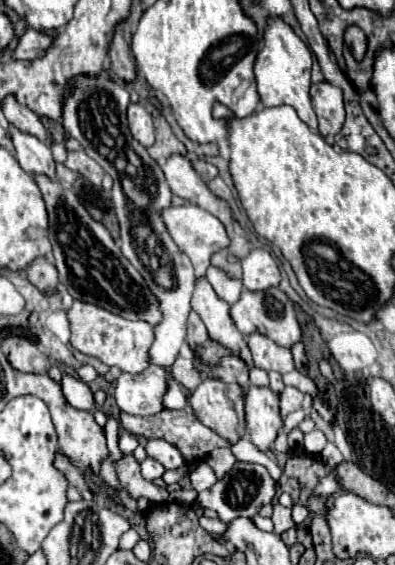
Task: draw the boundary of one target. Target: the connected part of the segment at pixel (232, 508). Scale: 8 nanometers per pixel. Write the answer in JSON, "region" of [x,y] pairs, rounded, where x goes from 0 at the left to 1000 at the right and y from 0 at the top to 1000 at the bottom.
{"region":[[[595,819],[580,841],[570,848],[549,851],[534,865],[509,869],[499,876],[499,890],[509,901],[539,901],[554,908],[554,919],[565,926],[580,926],[595,915],[641,915],[656,908],[656,901],[696,880],[701,869],[701,851],[681,841],[681,834],[666,823],[635,823],[635,819]]]}

